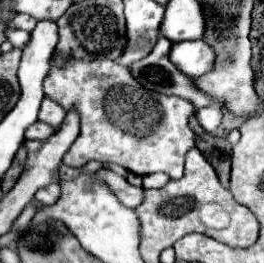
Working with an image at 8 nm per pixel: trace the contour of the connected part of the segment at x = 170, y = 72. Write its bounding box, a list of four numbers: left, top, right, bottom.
[132,36,212,110]

